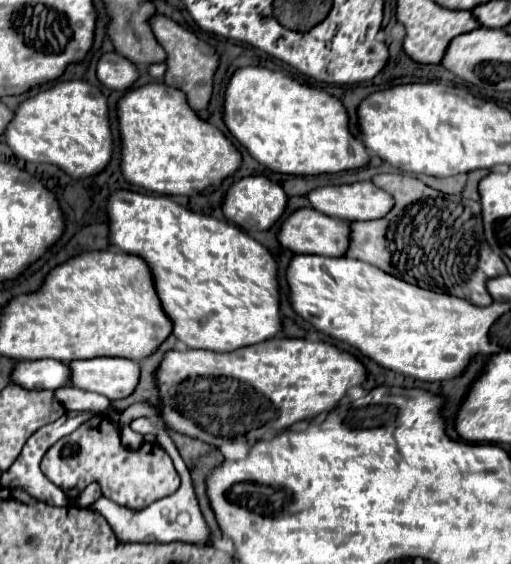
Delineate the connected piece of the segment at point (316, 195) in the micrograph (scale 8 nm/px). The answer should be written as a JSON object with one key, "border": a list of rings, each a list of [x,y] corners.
{"border":[[[371,181],[321,187],[311,191],[307,197],[317,211],[345,221],[381,219],[395,207],[393,197]]]}

